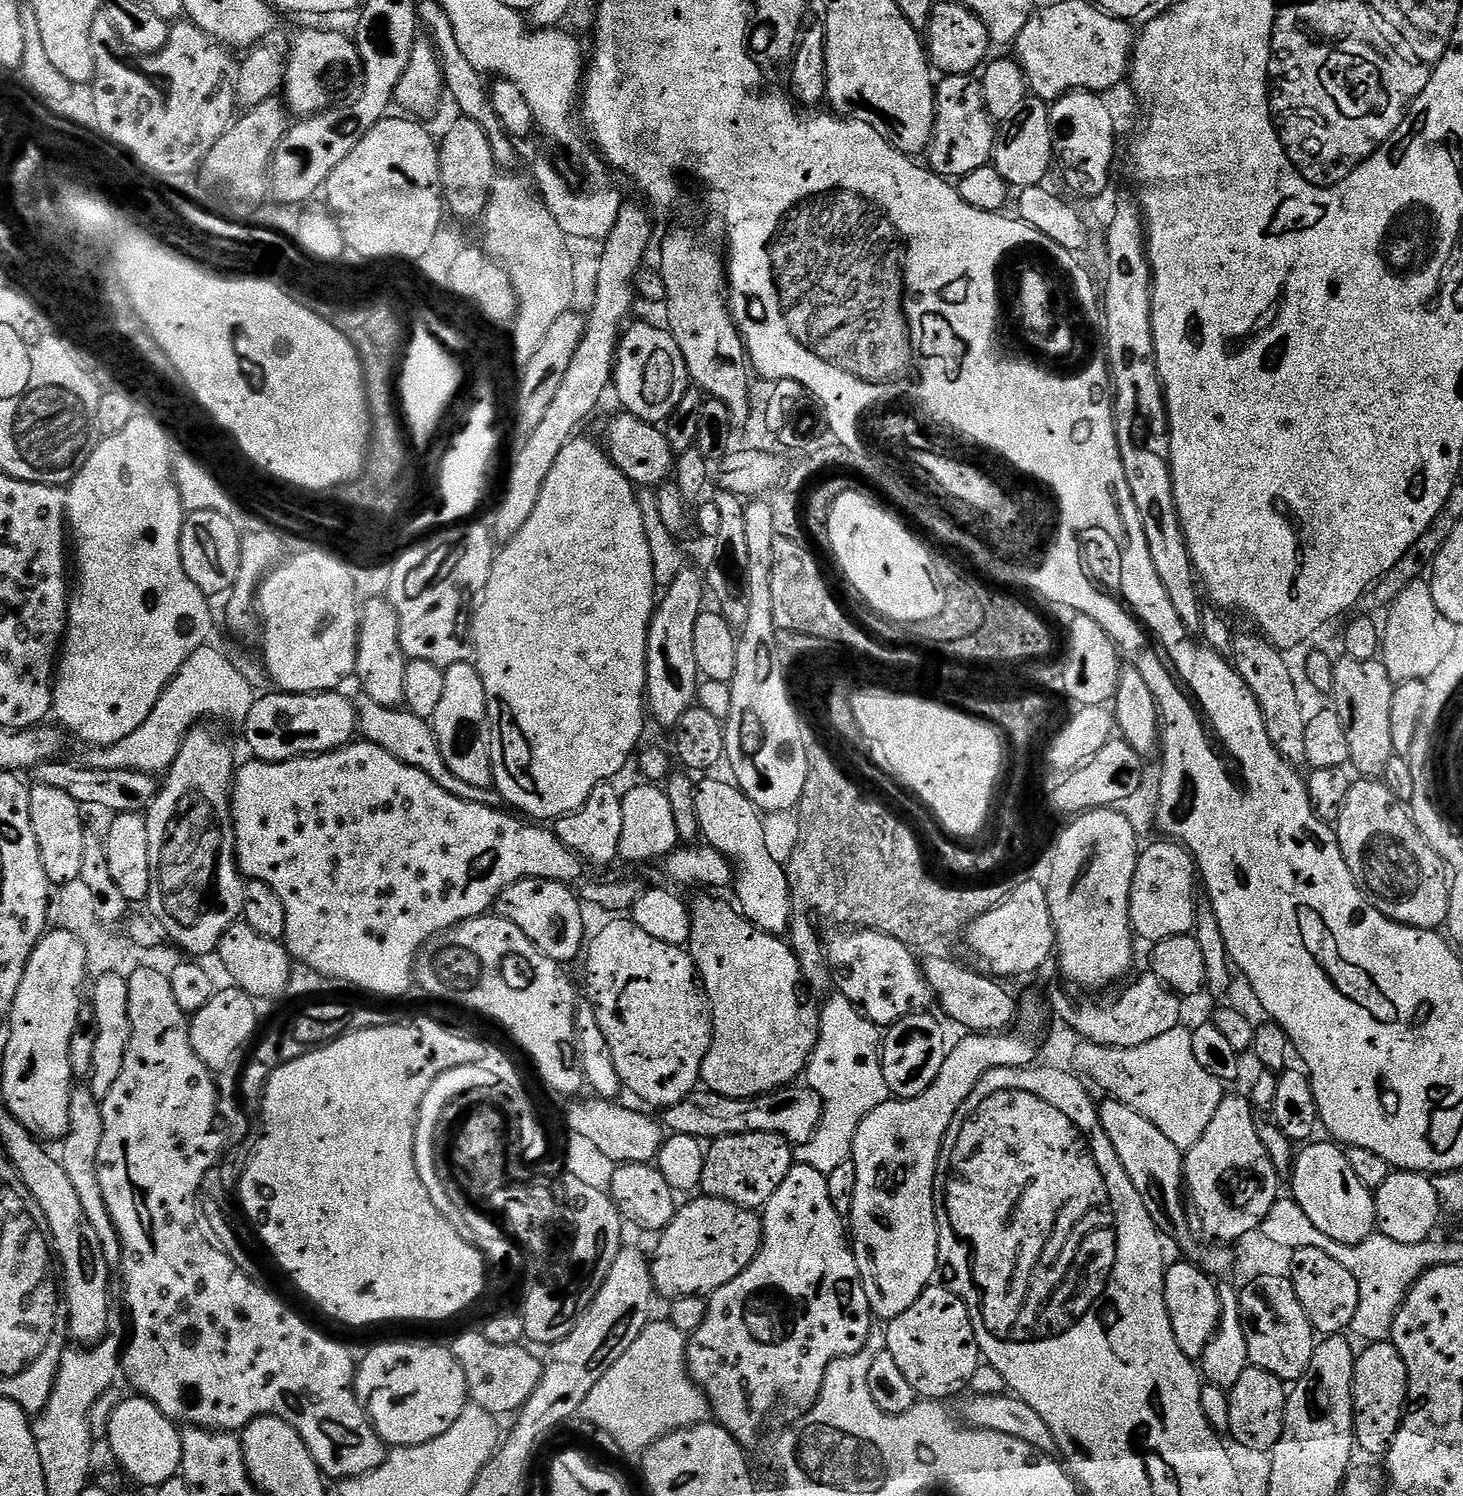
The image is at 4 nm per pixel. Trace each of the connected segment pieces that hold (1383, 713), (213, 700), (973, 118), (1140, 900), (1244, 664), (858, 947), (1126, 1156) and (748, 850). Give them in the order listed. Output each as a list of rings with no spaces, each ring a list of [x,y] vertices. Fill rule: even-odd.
[[[1340,658],[1335,661],[1335,666],[1332,692],[1338,711],[1348,725],[1346,738],[1350,745],[1351,767],[1364,778],[1383,777],[1386,762],[1394,754],[1390,735],[1390,698],[1394,685],[1390,674],[1379,659],[1358,662]]]
[[[207,644],[194,652],[179,668],[178,675],[164,687],[150,717],[142,726],[127,738],[115,743],[111,748],[89,749],[82,760],[83,767],[100,770],[130,770],[152,775],[167,773],[185,738],[195,727],[196,722],[206,716],[226,718],[236,726],[242,726],[253,709],[257,695],[246,678],[239,673],[228,654]],[[196,720],[196,721],[194,721]]]
[[[944,76],[941,81],[936,84],[936,130],[932,136],[932,145],[926,154],[926,164],[937,176],[945,178],[968,176],[974,170],[989,167],[993,163],[998,128],[992,115],[986,110],[986,102],[982,98],[979,83],[970,82],[966,76]]]
[[[1179,842],[1164,843],[1168,844],[1152,844],[1149,848],[1145,847],[1137,856],[1134,882],[1128,895],[1128,909],[1132,919],[1133,933],[1139,939],[1141,936],[1142,939],[1148,940],[1147,942],[1186,936],[1196,926],[1196,898],[1198,895],[1198,880],[1194,875],[1197,871],[1196,861],[1193,860],[1192,853],[1183,844]]]
[[[1255,631],[1244,632],[1232,642],[1232,655],[1236,673],[1239,674],[1248,689],[1254,694],[1258,706],[1262,710],[1262,718],[1266,722],[1266,734],[1270,734],[1270,742],[1278,750],[1282,759],[1293,766],[1304,764],[1306,758],[1306,722],[1308,716],[1300,705],[1300,692],[1296,689],[1296,680],[1284,661],[1285,653],[1268,643]]]
[[[860,930],[852,935],[856,936],[836,936],[826,944],[830,976],[840,987],[839,995],[854,1002],[877,1026],[894,1025],[912,1012],[928,1012],[933,1007],[932,988],[926,982],[923,967],[912,957],[909,945],[881,932]]]
[[[1111,1098],[1105,1101],[1105,1104],[1099,1105],[1100,1121],[1104,1123],[1106,1134],[1130,1182],[1134,1182],[1134,1190],[1138,1190],[1142,1202],[1146,1202],[1146,1210],[1150,1210],[1150,1218],[1154,1218],[1157,1228],[1161,1230],[1169,1228],[1178,1239],[1186,1239],[1189,1213],[1182,1199],[1184,1156],[1181,1148],[1174,1146],[1174,1142],[1170,1142],[1170,1138],[1166,1138],[1166,1134],[1162,1134],[1162,1130],[1154,1126],[1154,1122],[1142,1118],[1142,1114],[1138,1114],[1130,1106],[1120,1104]]]
[[[727,779],[703,780],[699,781],[696,789],[696,813],[701,837],[707,847],[721,852],[738,869],[734,880],[735,903],[742,915],[756,928],[771,936],[783,937],[792,927],[792,887],[785,865],[776,861],[768,845],[765,817],[735,783]]]

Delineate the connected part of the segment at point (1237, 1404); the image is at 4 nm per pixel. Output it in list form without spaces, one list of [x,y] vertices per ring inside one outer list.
[[[1249,1366],[1234,1382],[1228,1392],[1230,1402],[1230,1426],[1228,1432],[1244,1448],[1252,1452],[1271,1453],[1272,1448],[1282,1438],[1284,1433],[1284,1415],[1288,1405],[1288,1392],[1285,1381],[1279,1380],[1261,1368]]]

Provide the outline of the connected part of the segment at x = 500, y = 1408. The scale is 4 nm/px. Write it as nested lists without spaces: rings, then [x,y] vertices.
[[[480,1330],[464,1332],[450,1344],[458,1366],[462,1366],[462,1374],[466,1374],[468,1399],[475,1407],[486,1410],[497,1418],[519,1413],[534,1394],[544,1369],[541,1357],[526,1349],[527,1347],[518,1344],[494,1346],[494,1342],[487,1340]]]

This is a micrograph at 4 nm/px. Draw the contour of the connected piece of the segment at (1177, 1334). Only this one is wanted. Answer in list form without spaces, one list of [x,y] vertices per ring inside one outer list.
[[[1193,1264],[1167,1265],[1164,1274],[1164,1297],[1170,1322],[1174,1326],[1174,1338],[1178,1338],[1178,1347],[1182,1354],[1186,1354],[1186,1358],[1196,1362],[1206,1350],[1212,1335],[1216,1333],[1220,1321],[1220,1293],[1217,1285],[1212,1285],[1213,1277],[1203,1267]]]

